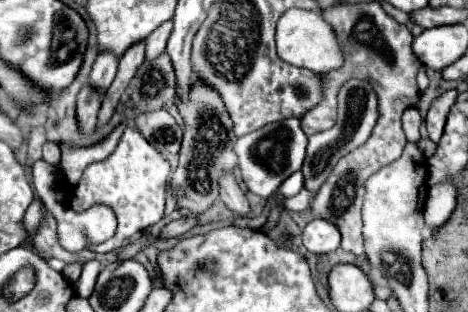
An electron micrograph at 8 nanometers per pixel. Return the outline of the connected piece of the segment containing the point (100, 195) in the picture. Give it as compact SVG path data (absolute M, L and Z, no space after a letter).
M128 126L118 148L106 160L87 166L76 186L62 184L62 190L66 194L66 202L74 204L74 210L88 210L94 204L112 206L118 220L116 234L102 244L87 246L90 251L108 253L118 250L126 238L132 238L136 232L142 232L162 220L169 190L175 199L184 196L182 190L174 190L168 183L170 162L140 134L140 130L136 130L136 126Z

